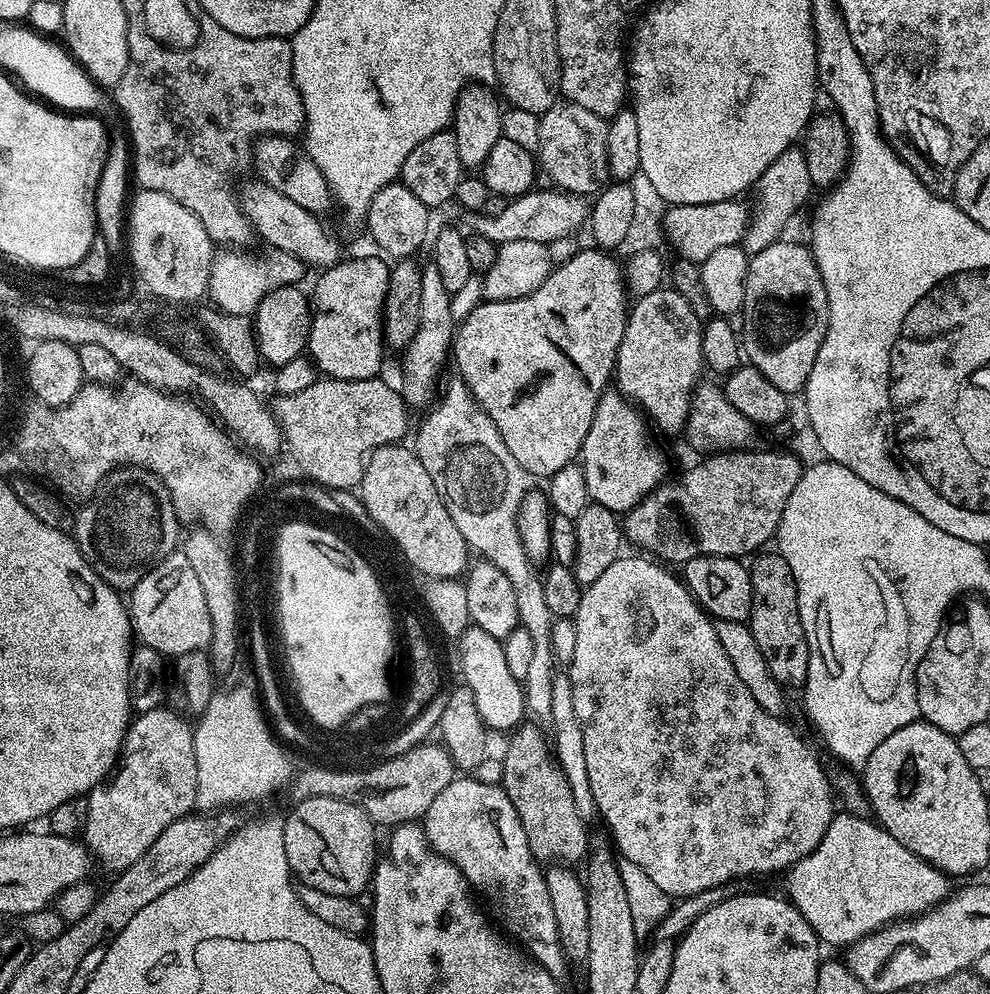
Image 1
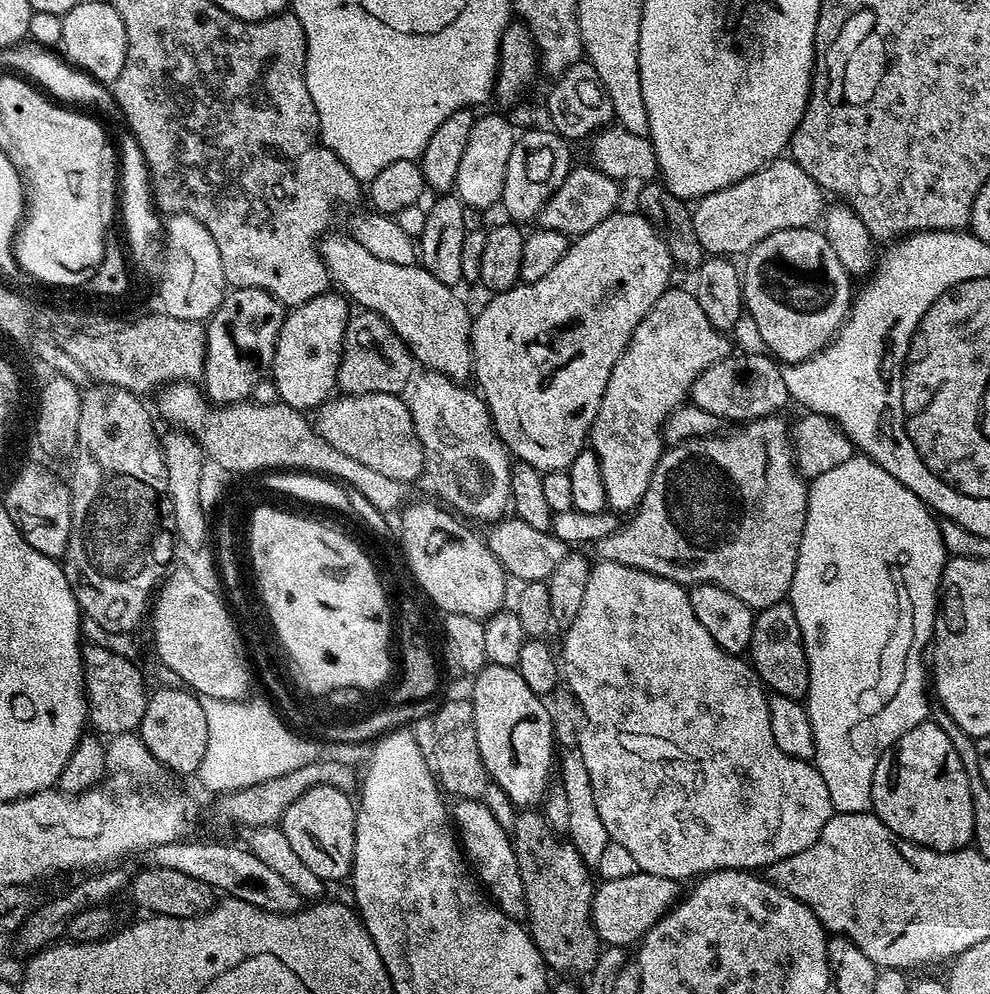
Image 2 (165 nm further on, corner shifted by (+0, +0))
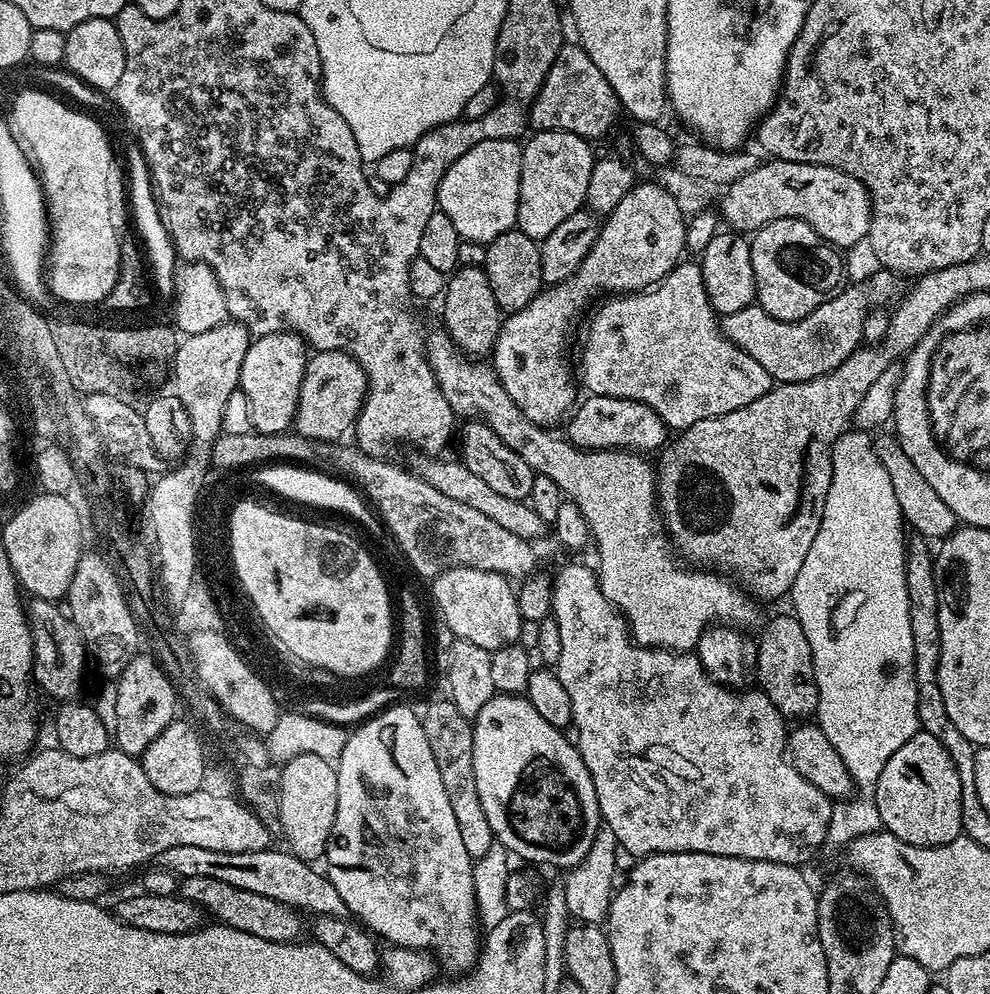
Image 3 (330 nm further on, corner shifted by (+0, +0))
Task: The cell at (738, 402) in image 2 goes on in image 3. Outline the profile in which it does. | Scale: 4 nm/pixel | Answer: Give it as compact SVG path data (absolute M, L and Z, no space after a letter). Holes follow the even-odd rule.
M681 262L673 268L669 276L665 276L659 284L652 285L651 288L644 289L643 292L634 292L631 294L612 294L607 297L605 304L600 304L596 308L596 313L588 320L588 333L584 336L584 349L580 352L580 364L578 360L578 376L588 387L587 391L594 395L612 395L614 398L636 399L638 402L645 403L654 410L655 414L661 418L662 422L669 429L683 430L694 426L694 422L702 422L702 418L714 418L718 414L730 414L730 410L742 410L742 406L750 406L754 398L762 398L762 394L771 392L774 387L774 381L766 370L750 354L746 354L734 342L730 342L728 337L722 331L721 321L718 314L710 306L706 286L702 282L702 270L699 263Z

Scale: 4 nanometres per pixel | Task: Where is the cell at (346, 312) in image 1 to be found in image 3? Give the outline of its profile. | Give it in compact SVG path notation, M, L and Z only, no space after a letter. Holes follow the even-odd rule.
M294 332L257 336L249 343L246 358L242 358L239 389L249 399L252 427L255 431L278 434L293 427L309 355L308 345Z

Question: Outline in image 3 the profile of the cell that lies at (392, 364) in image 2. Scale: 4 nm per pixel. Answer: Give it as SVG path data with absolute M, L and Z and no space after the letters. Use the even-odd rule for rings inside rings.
M342 350L313 351L302 378L300 397L296 407L294 430L308 440L336 442L339 436L353 431L360 410L368 399L368 379L350 354Z

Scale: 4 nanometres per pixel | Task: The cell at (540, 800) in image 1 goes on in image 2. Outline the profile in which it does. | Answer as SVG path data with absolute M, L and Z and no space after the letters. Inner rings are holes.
M520 810L515 813L510 829L510 835L512 838L512 845L514 846L514 854L518 858L518 874L522 874L522 890L526 894L526 906L528 907L528 915L526 917L527 927L532 933L532 940L538 946L538 950L542 954L544 963L548 965L549 969L556 974L575 974L577 977L584 978L589 972L594 970L595 963L598 962L600 952L602 949L602 941L599 934L595 930L595 926L592 924L592 896L594 891L594 879L593 873L590 871L590 865L580 857L578 850L574 850L574 846L567 839L561 838L552 829L543 811L540 810Z

